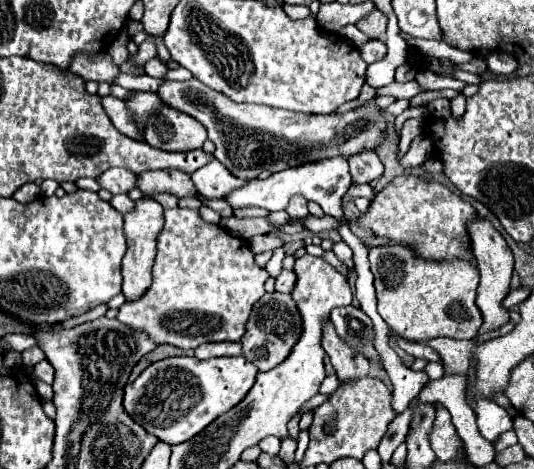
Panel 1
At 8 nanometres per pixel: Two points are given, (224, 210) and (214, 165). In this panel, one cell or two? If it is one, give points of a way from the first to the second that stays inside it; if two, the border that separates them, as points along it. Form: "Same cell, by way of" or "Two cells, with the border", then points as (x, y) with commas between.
Two cells, with the border (198, 193), (201, 194), (201, 196), (203, 196), (205, 200), (226, 200)

